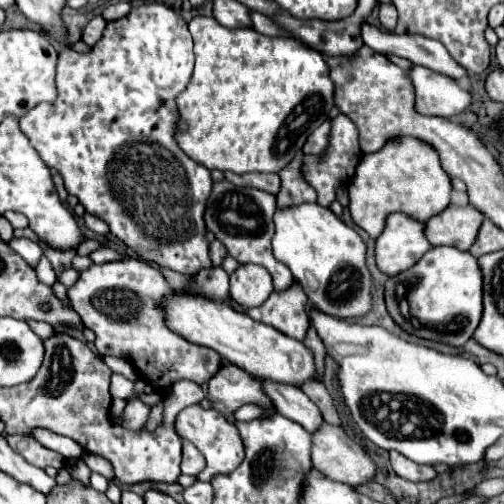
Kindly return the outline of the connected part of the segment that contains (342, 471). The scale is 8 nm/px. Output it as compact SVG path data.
M327 424L327 426L321 426L317 434L313 434L311 458L313 458L313 468L317 468L321 474L325 474L335 482L349 484L353 488L363 486L365 482L371 482L377 476L377 464L373 462L371 454L359 442L353 442L353 438L349 438L341 426Z

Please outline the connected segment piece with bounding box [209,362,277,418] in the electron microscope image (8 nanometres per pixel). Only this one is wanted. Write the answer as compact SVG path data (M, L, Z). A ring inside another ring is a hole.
M229 362L223 364L219 374L209 382L209 400L213 402L213 408L223 412L227 418L231 418L243 404L257 404L265 410L267 418L277 414L273 400L263 390L263 384Z

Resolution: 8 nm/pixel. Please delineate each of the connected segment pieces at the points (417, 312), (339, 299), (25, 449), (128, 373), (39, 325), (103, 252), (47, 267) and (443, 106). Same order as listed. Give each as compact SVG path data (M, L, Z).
M435 246L427 250L421 260L411 266L409 270L389 278L385 282L385 306L389 316L397 326L401 326L407 334L415 334L417 338L449 344L449 346L463 346L475 332L479 318L481 318L481 270L477 266L477 258L473 258L469 252L461 252L451 246Z
M317 202L277 208L273 222L273 254L291 268L295 280L303 284L317 310L335 318L349 318L371 310L371 280L365 266L365 244L353 228Z
M13 434L13 436L7 436L7 442L9 446L19 452L29 464L35 464L35 466L55 466L55 468L61 468L65 466L65 458L55 452L55 450L49 450L45 448L43 444L39 444L35 438L31 436L21 436L21 434Z
M105 356L104 362L111 369L111 371L123 375L130 381L135 382L137 380L137 374L133 366L125 360L113 356Z
M27 320L29 328L39 336L39 338L49 338L49 334L53 334L53 326L47 324L47 322L33 322L33 320Z
M99 248L99 250L91 252L91 260L95 264L105 264L111 260L121 260L121 254L117 250L111 250L111 248Z
M43 256L43 258L41 258L41 262L37 264L35 272L37 272L37 278L39 278L39 282L43 282L45 286L53 286L53 284L57 282L55 270L51 268L51 264L49 264L49 260L47 260L45 256Z
M413 66L409 78L413 78L417 94L417 112L429 116L451 118L467 110L473 102L471 94L453 78L447 78L441 72L429 70L425 66Z

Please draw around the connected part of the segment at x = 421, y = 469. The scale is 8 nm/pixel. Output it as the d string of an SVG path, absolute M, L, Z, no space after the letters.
M395 450L391 452L391 466L393 466L393 470L395 470L397 476L401 476L405 480L411 480L411 482L433 480L437 476L437 472L435 472L433 466L419 466L413 460L405 458L403 454L399 454Z

